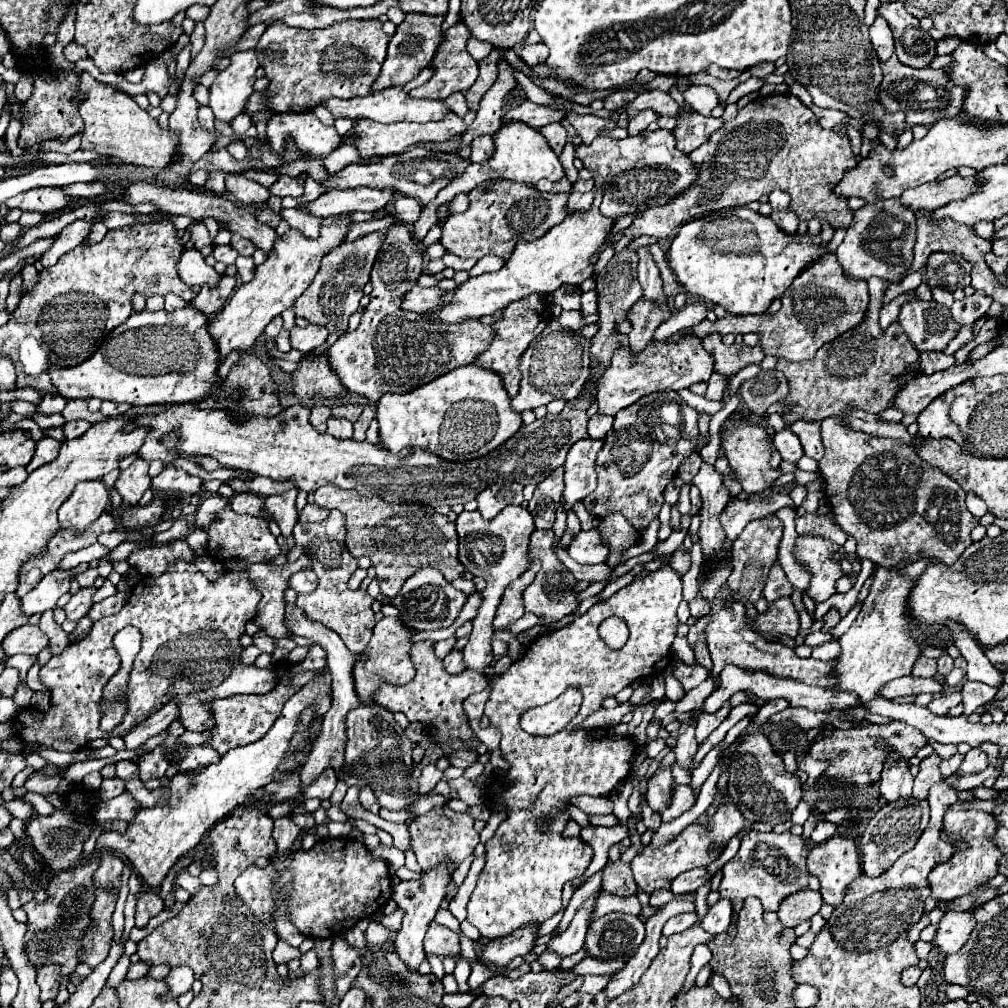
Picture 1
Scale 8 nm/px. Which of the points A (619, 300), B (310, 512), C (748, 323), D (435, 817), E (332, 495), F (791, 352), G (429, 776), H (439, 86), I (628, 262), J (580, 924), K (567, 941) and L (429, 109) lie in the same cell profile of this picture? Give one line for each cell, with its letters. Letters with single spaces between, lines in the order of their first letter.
A I
B
C F
D
E
G
H
J K
L

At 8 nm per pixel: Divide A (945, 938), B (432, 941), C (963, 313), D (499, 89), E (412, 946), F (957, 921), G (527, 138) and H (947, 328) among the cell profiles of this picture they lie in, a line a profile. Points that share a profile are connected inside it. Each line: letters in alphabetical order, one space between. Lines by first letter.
A F
B
C
D
E
G
H

